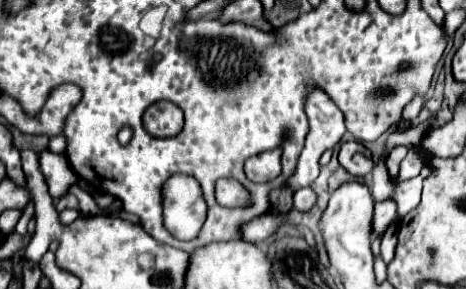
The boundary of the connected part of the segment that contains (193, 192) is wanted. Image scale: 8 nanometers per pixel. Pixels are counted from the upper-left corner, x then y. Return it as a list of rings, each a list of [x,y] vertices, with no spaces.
[[[173,175],[167,179],[163,195],[169,195],[169,201],[163,201],[165,227],[171,229],[171,235],[177,239],[193,239],[195,219],[205,219],[207,215],[199,183],[189,175]]]

